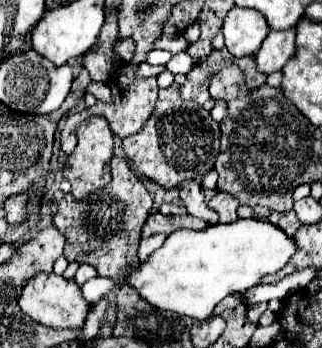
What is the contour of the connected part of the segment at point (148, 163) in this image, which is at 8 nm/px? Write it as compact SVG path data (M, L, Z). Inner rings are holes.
M171 84L159 90L159 98L153 114L145 126L123 140L123 150L135 168L161 184L163 188L175 188L183 180L195 180L213 170L219 156L219 124L199 104L185 102L179 96L179 84Z

